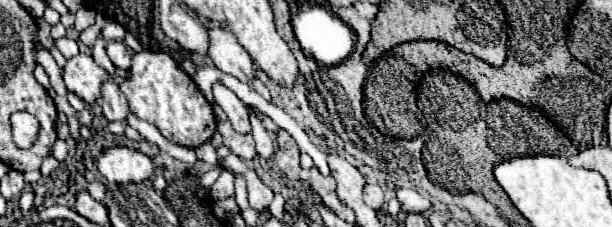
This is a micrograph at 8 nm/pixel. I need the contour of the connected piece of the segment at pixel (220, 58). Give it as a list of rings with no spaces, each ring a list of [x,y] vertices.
[[[206,21],[206,29],[208,29],[208,41],[210,41],[208,57],[212,59],[212,63],[220,71],[230,73],[244,83],[250,83],[256,77],[254,75],[256,65],[252,63],[246,49],[238,43],[236,35],[226,31],[220,23],[214,23],[214,21]]]

